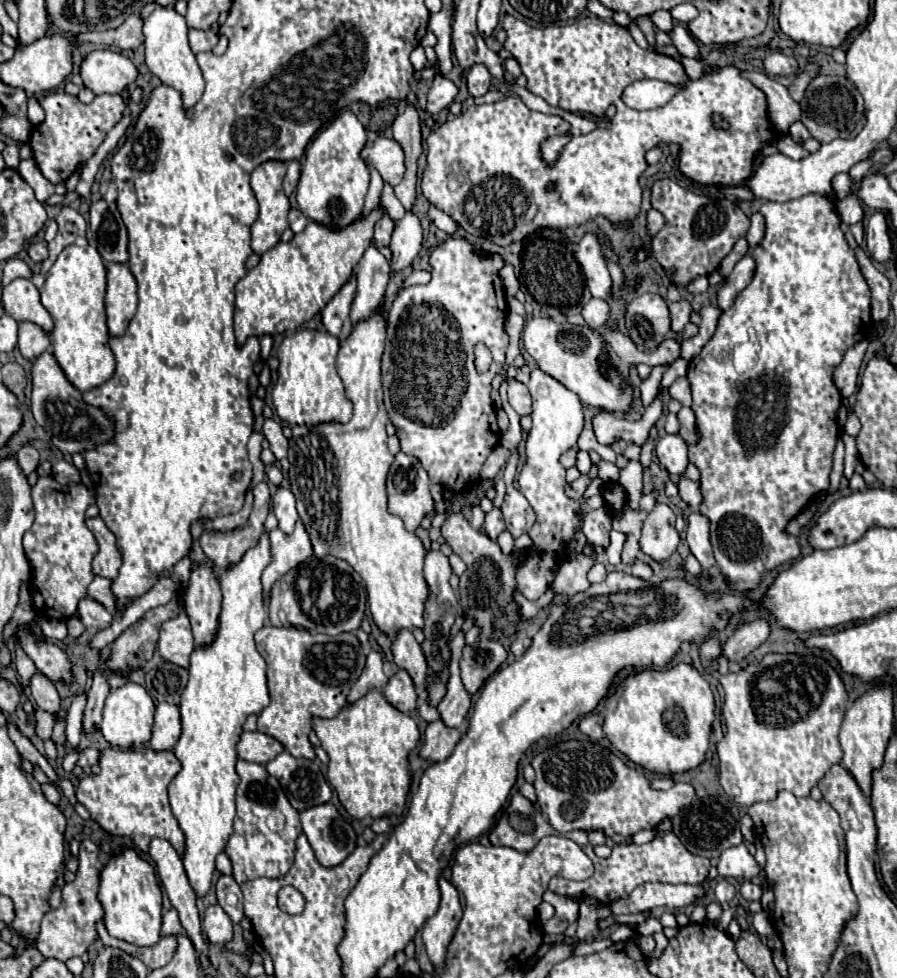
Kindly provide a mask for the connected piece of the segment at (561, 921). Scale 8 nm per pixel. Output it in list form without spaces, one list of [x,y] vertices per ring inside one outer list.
[[[546,891],[543,900],[548,901],[556,909],[556,915],[548,923],[544,923],[546,933],[562,933],[570,923],[578,919],[578,901],[574,897],[564,897],[564,895]]]

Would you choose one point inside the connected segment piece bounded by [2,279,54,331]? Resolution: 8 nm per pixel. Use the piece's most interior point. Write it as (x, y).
(21, 299)

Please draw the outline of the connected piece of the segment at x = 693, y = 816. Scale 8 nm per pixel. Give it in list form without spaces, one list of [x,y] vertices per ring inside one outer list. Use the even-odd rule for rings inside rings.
[[[712,741],[712,749],[706,753],[706,759],[680,775],[674,775],[676,781],[686,781],[690,785],[694,785],[696,789],[696,799],[684,807],[676,817],[672,817],[672,831],[676,833],[676,837],[682,841],[682,845],[694,853],[694,855],[702,855],[702,857],[720,857],[722,851],[726,851],[728,847],[740,845],[742,833],[740,833],[740,813],[738,813],[738,805],[734,801],[730,801],[726,797],[726,793],[722,791],[722,785],[718,781],[718,757],[714,753],[714,741]]]

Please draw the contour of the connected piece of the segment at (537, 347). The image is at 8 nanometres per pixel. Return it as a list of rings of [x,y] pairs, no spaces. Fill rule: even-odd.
[[[530,319],[524,329],[524,347],[534,357],[538,367],[560,381],[564,387],[574,391],[584,405],[600,407],[614,413],[628,413],[632,409],[632,383],[624,377],[614,361],[606,357],[600,361],[598,357],[606,355],[606,341],[596,335],[590,327],[572,325],[568,321],[554,321],[554,319]]]

